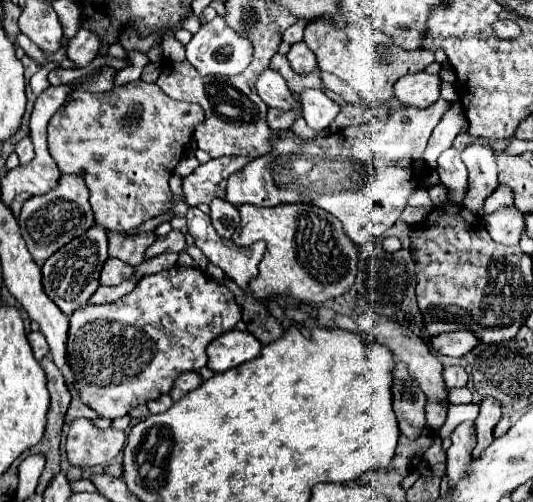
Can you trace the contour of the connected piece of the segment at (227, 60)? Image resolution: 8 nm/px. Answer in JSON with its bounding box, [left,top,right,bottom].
[187,17,253,75]

